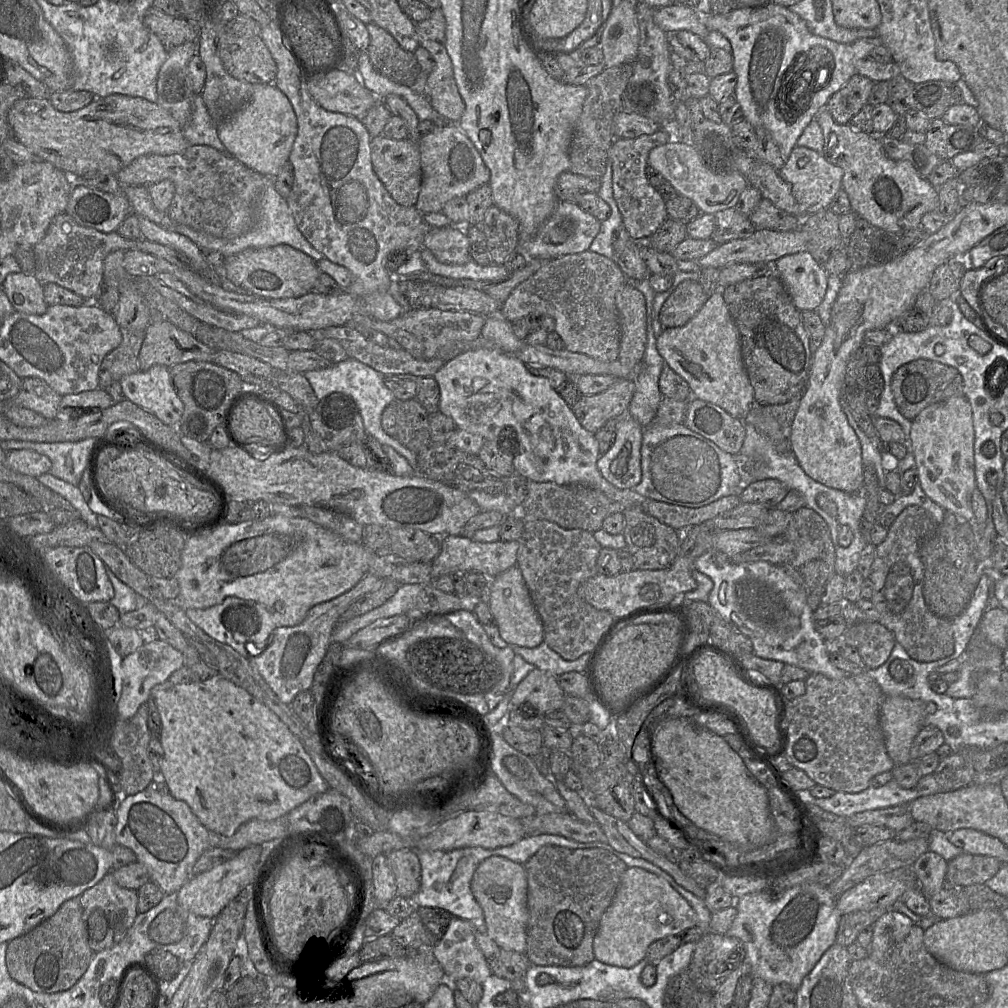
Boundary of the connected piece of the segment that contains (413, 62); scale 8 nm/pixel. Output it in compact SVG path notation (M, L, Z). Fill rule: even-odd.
M373 22L366 27L370 36L366 53L374 69L394 82L411 87L422 71L414 53L402 49L389 32Z

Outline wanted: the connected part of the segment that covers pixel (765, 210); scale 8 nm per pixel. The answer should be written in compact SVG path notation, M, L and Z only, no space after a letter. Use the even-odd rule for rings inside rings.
M762 198L749 216L756 229L792 231L800 227L802 219L789 214Z

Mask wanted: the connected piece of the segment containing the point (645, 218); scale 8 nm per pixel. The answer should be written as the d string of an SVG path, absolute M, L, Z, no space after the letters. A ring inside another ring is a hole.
M659 129L653 134L636 138L617 138L608 149L612 164L613 196L622 217L622 222L632 240L651 237L667 219L666 201L650 185L646 177L648 155L651 149L675 139L669 129Z

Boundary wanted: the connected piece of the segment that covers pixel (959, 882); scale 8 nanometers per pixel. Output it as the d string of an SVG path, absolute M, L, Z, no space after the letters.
M962 853L947 862L946 884L953 887L985 884L1002 865L995 857Z

